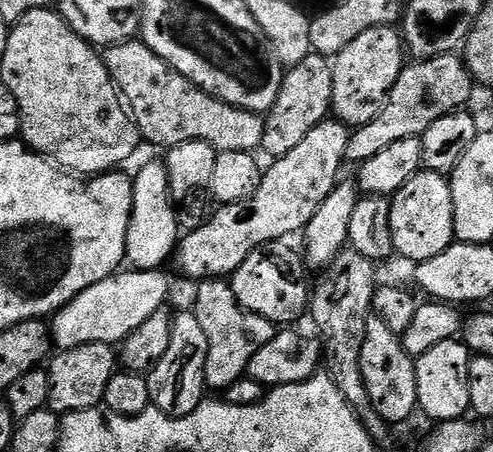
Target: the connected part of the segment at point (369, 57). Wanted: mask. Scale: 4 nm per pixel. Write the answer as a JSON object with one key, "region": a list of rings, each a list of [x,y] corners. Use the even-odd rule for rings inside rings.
{"region":[[[393,25],[367,29],[359,33],[347,49],[340,51],[332,64],[332,114],[350,128],[361,127],[379,117],[385,102],[389,100],[391,89],[395,89],[395,81],[399,81],[401,71],[407,66],[407,48],[402,32]]]}

